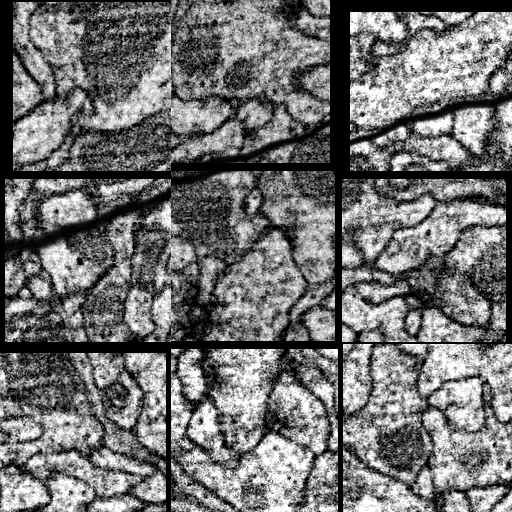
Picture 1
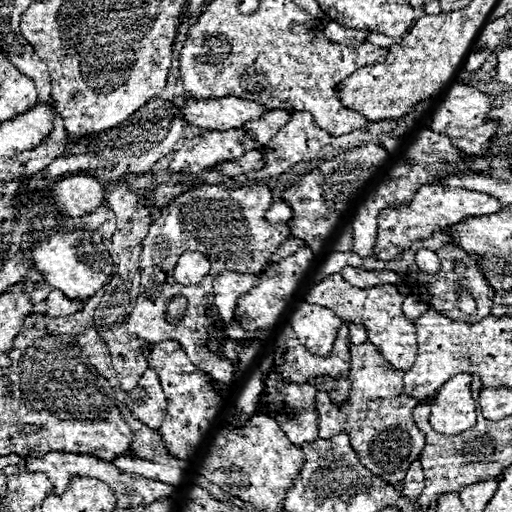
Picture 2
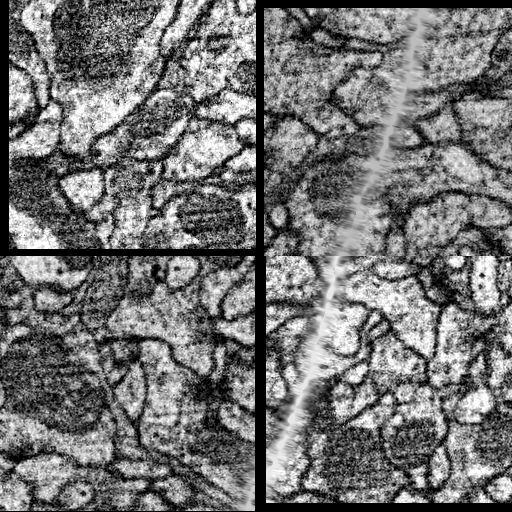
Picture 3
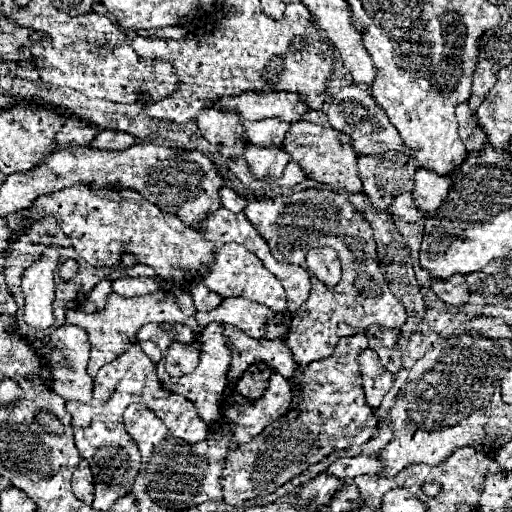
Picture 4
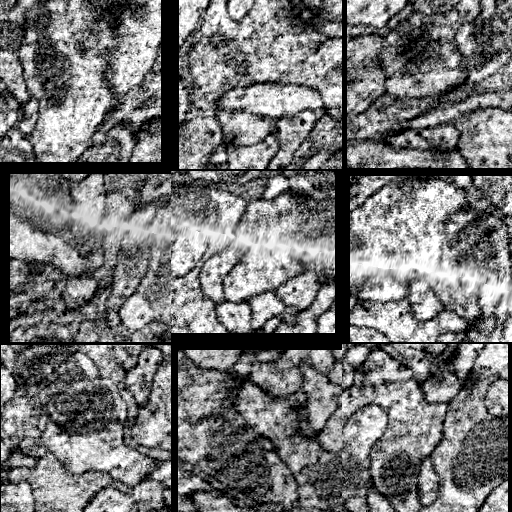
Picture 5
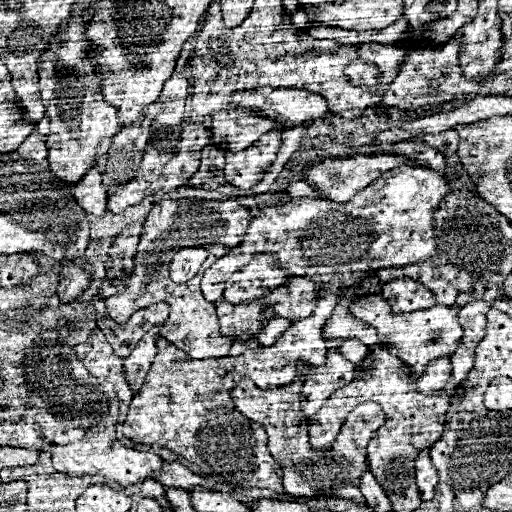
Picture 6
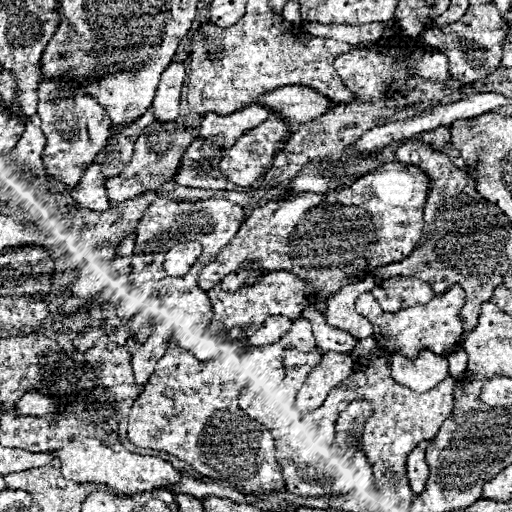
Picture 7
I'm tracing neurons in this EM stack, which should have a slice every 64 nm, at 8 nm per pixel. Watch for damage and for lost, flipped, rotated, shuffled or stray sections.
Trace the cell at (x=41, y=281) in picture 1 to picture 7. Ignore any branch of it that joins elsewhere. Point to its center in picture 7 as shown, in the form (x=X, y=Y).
(x=92, y=280)

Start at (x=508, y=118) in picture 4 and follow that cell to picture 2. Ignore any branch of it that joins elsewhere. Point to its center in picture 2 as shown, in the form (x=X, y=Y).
(x=16, y=93)

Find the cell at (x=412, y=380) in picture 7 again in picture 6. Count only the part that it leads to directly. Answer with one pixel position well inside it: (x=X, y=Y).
(x=438, y=372)

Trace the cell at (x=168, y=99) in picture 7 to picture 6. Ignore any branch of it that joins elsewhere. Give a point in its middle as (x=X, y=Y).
(x=168, y=112)

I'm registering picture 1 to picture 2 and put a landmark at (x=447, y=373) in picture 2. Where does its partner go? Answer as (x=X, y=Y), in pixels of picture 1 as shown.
(x=456, y=373)

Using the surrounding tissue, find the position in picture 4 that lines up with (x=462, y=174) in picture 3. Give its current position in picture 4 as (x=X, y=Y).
(x=58, y=174)

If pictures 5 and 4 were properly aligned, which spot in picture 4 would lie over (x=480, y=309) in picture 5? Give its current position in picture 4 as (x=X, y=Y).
(x=44, y=304)

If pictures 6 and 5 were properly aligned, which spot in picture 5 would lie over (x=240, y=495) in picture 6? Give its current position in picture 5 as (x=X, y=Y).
(x=251, y=505)

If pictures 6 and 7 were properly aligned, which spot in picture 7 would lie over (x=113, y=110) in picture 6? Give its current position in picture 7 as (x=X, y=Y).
(x=108, y=106)

